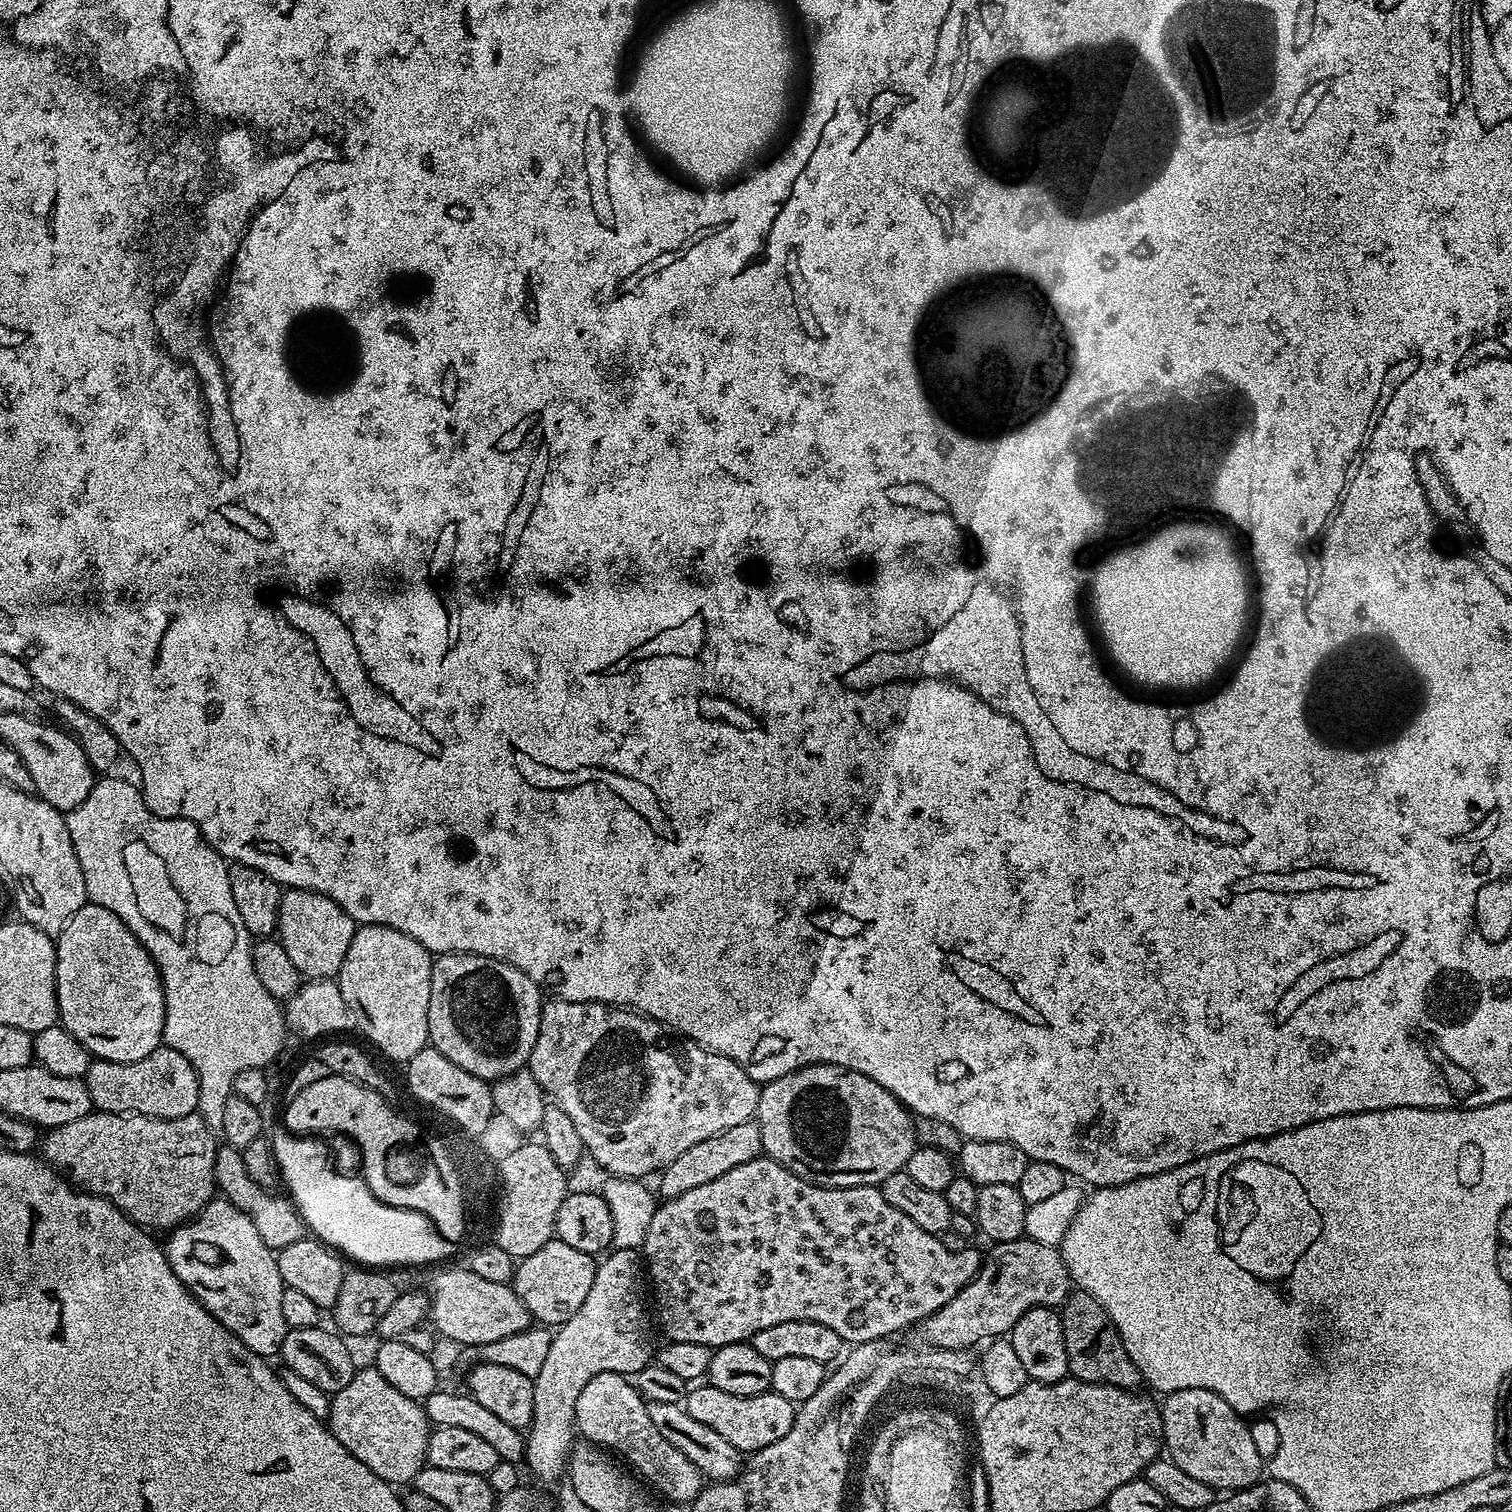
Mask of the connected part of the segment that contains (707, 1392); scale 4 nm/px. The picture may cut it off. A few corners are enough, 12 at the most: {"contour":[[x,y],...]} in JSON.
{"contour":[[693,1387],[683,1406],[741,1454],[778,1442],[797,1405]]}

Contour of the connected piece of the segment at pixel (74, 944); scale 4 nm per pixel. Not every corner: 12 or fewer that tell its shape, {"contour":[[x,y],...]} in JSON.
{"contour":[[91,902],[54,943],[59,1023],[95,1059],[164,1039],[164,983]]}

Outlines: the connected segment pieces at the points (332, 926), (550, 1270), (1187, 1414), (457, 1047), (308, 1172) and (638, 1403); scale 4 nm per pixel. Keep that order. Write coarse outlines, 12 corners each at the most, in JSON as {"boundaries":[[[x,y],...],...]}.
{"boundaries":[[[289,888],[275,935],[301,977],[339,977],[356,921]],[[553,1238],[517,1263],[511,1285],[533,1321],[582,1306],[597,1261]],[[1205,1388],[1163,1397],[1163,1447],[1228,1494],[1266,1464],[1249,1421]],[[489,956],[432,962],[428,1039],[495,1082],[527,1065],[542,989]],[[271,1133],[313,1237],[364,1266],[432,1264],[453,1244],[332,1168],[319,1139]],[[629,1377],[590,1378],[575,1427],[666,1499],[688,1506],[700,1471],[658,1434]]]}

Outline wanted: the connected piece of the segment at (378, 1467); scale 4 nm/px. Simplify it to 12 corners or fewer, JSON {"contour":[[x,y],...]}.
{"contour":[[374,1366],[334,1393],[326,1423],[390,1485],[415,1481],[421,1401]]}

